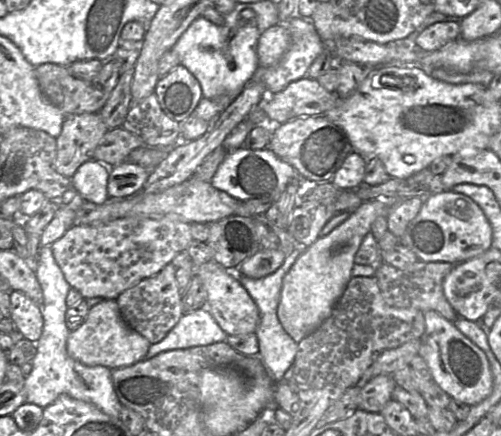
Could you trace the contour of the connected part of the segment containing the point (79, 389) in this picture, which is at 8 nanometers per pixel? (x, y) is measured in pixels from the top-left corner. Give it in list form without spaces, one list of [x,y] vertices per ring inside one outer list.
[[[50,245],[38,250],[35,259],[32,260],[32,270],[43,294],[41,305],[43,328],[40,338],[35,343],[36,354],[31,362],[32,370],[23,381],[25,403],[32,403],[44,409],[60,395],[66,394],[74,399],[93,404],[111,417],[119,418],[122,404],[114,391],[111,370],[104,366],[83,365],[67,353],[70,331],[65,323],[68,309],[66,296],[71,286],[56,263]]]

